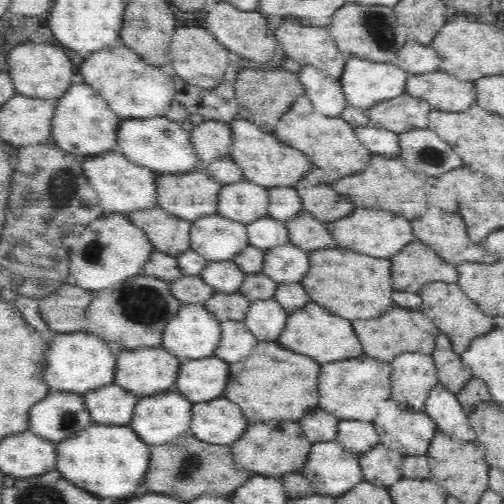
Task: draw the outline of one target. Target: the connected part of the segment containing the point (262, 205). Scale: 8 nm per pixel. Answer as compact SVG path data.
M242 180L220 189L217 214L247 224L266 217L268 203L269 187Z

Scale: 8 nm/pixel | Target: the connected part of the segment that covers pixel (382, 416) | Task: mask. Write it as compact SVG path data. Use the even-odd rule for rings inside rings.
M391 398L383 400L377 407L378 414L372 421L376 433L380 436L379 445L388 444L403 456L427 455L428 447L438 432L437 424L423 410L413 411L402 406Z

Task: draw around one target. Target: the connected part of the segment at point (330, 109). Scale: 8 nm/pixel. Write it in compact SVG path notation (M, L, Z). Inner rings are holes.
M303 65L300 69L300 82L306 88L306 98L310 98L314 108L322 114L339 116L348 106L339 79L330 78L316 67Z

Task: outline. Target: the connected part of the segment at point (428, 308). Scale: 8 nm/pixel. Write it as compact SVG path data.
M432 282L432 284L426 284L418 294L422 298L420 312L424 312L439 330L447 335L456 354L461 355L470 346L472 340L496 328L495 317L482 312L479 306L464 294L458 284Z

